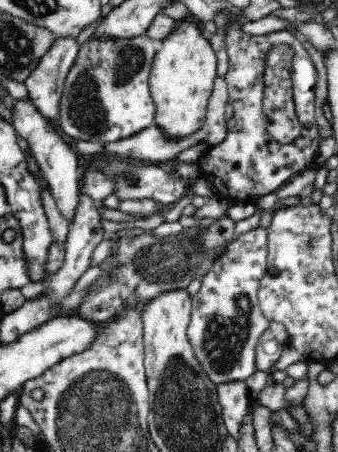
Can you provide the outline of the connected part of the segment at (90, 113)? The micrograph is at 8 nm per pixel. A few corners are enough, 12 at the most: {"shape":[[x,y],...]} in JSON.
{"shape":[[90,37],[62,92],[67,140],[155,125],[162,40]]}

